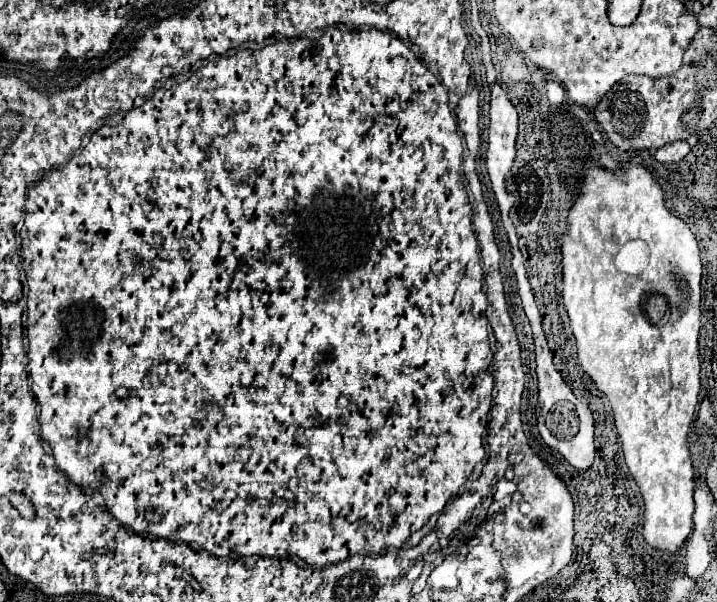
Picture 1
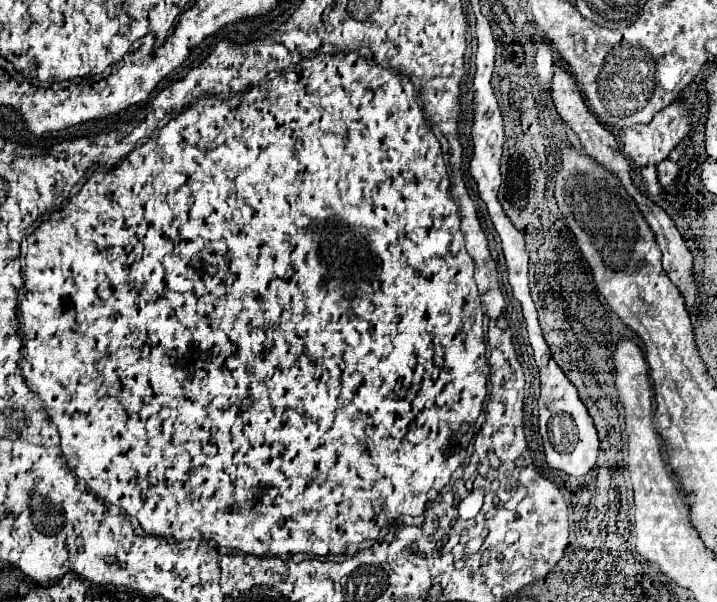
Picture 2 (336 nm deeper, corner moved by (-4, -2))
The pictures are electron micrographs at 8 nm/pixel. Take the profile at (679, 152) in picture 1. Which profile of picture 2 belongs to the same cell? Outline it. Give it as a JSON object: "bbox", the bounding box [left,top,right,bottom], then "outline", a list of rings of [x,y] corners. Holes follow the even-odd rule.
{"bbox":[657,158,679,186],"outline":[[[665,158],[659,166],[657,166],[657,172],[659,172],[659,182],[661,186],[667,186],[675,176],[677,176],[677,170],[679,170],[679,164]]]}

